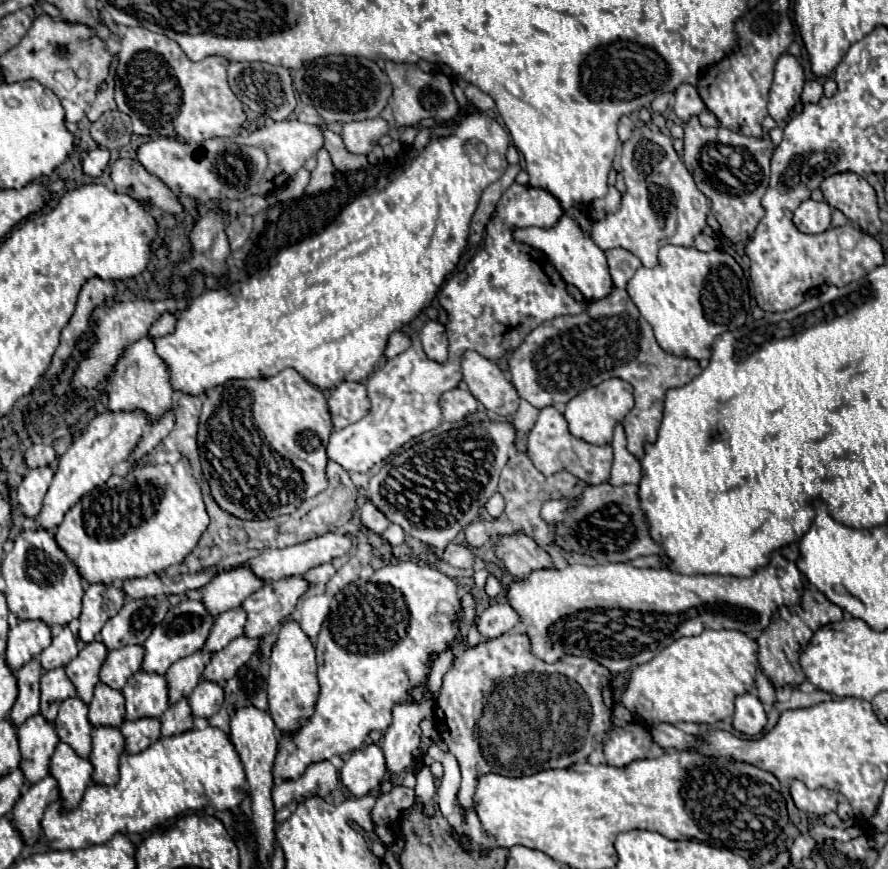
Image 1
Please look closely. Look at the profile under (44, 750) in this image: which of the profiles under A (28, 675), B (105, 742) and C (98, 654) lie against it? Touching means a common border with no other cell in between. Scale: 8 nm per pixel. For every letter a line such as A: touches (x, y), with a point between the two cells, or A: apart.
A: touches (27, 719)
B: apart
C: apart

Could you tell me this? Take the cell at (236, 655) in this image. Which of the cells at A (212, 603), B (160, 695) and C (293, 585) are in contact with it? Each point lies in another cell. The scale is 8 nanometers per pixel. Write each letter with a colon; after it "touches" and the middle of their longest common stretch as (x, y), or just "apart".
A: apart
B: apart
C: touches (250, 637)

